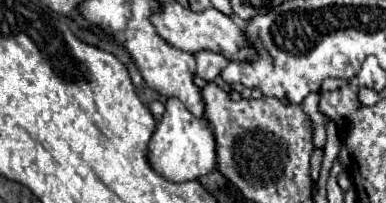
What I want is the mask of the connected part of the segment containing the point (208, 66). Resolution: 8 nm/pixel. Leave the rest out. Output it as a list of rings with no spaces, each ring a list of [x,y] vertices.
[[[198,51],[196,55],[196,75],[200,75],[204,81],[214,81],[220,71],[228,65],[228,59],[224,59],[224,55],[214,53],[214,51]]]

